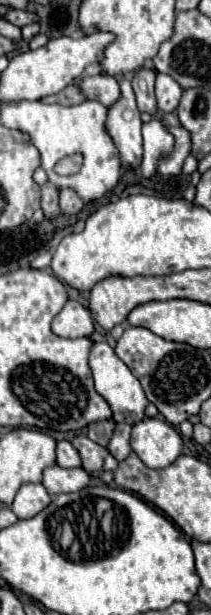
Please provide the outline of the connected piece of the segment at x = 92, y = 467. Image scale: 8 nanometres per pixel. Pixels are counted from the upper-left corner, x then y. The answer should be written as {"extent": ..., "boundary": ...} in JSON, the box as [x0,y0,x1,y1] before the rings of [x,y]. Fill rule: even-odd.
{"extent":[71,435,107,473],"boundary":[[[75,435],[71,445],[81,453],[83,459],[83,469],[87,473],[97,473],[103,467],[103,459],[107,457],[107,449],[97,445],[95,441],[91,441],[87,435]]]}

